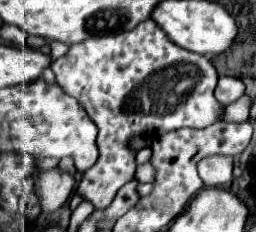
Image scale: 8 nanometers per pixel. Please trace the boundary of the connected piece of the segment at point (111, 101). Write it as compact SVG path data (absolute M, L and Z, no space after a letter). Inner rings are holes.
M144 20L140 26L136 26L130 32L92 38L82 44L74 44L62 58L52 62L52 70L56 74L58 86L66 94L76 98L88 112L90 120L98 126L100 158L88 172L84 172L78 184L78 194L90 200L96 210L108 208L116 192L134 178L136 162L134 162L132 150L128 150L128 144L126 144L132 134L152 136L152 134L158 134L160 130L166 132L182 126L204 128L204 126L210 126L212 122L218 122L220 116L224 114L224 106L214 98L218 72L212 66L212 62L202 54L194 54L176 46L172 40L168 40L164 30L154 20Z

